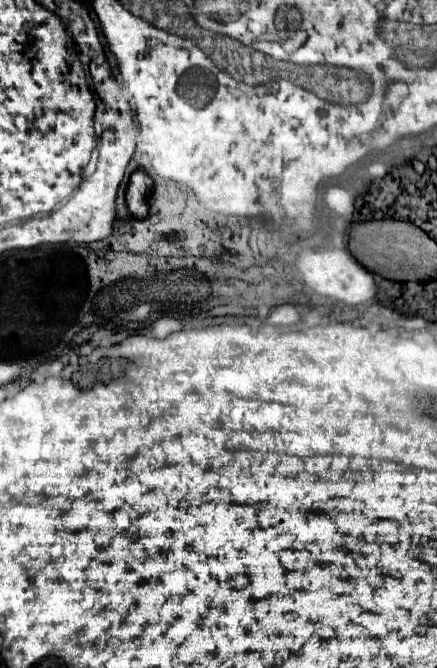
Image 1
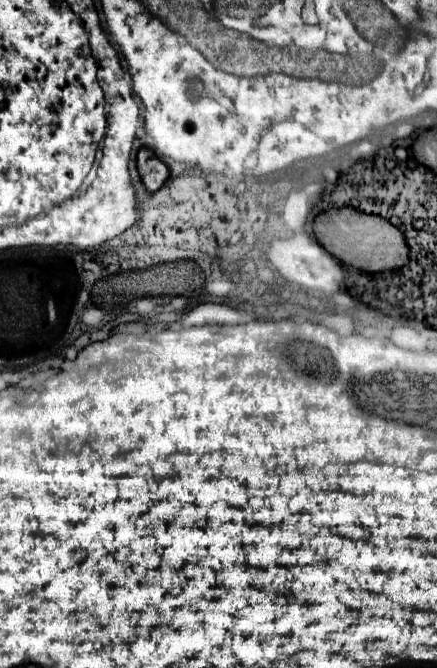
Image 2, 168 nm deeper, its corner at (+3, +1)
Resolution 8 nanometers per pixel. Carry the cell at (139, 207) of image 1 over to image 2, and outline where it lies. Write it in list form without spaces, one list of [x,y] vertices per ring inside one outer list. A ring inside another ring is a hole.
[[[142,147],[138,151],[138,171],[140,171],[140,177],[144,181],[144,185],[150,189],[150,191],[156,191],[164,185],[164,181],[170,177],[170,169],[168,165],[164,165],[152,149],[148,147]]]

